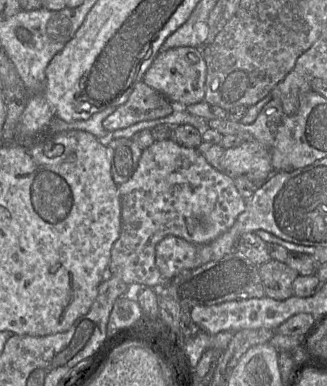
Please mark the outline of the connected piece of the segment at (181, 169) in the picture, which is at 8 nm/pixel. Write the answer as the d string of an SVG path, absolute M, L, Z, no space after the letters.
M172 139L155 141L151 146L142 150L142 155L140 157L136 171L127 182L118 186L118 190L121 201L121 231L119 238L116 240L111 250L108 275L116 276L132 288L150 287L153 289L159 289L166 285L168 281L170 281L165 280L162 277L155 262L156 247L162 239L167 236L176 236L183 238L184 240L195 245L203 245L211 242L233 226L238 215L244 211L247 201L239 194L238 190L236 189L234 178L232 176L211 166L196 148L187 148L181 146Z

